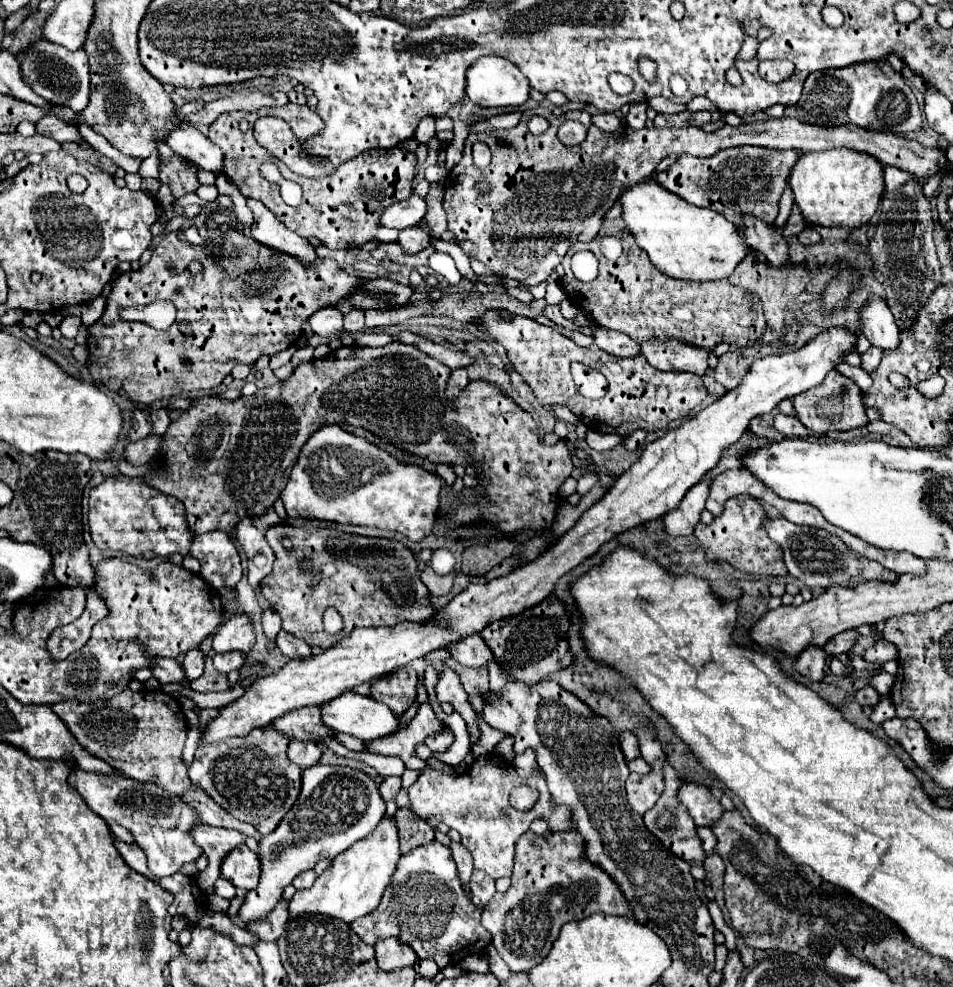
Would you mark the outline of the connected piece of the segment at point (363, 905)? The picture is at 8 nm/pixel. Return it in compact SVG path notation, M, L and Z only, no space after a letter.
M389 817L381 819L381 825L365 837L365 841L357 841L357 845L349 847L345 853L333 859L333 865L315 879L311 889L297 891L289 901L289 921L303 915L325 915L339 919L343 923L353 923L365 915L369 915L381 901L385 887L397 867L401 857L399 837L395 821Z

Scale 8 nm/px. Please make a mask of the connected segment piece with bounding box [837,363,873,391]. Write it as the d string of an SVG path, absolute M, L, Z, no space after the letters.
M839 363L837 369L839 369L845 377L853 379L853 381L861 387L861 391L867 391L867 389L871 387L871 383L873 383L871 375L869 375L865 369L861 369L861 367L853 367L853 365L849 365L849 363Z

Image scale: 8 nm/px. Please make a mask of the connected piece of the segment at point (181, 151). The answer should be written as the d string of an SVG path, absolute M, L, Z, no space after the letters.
M193 123L175 127L167 137L165 143L181 157L187 157L195 165L203 167L205 171L221 171L223 153L221 149L211 143Z

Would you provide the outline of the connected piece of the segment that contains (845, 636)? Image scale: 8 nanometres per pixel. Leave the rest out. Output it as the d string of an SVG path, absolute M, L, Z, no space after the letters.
M845 631L845 633L839 633L837 637L833 637L833 641L829 641L829 645L825 645L825 651L827 651L829 655L849 653L849 651L855 647L857 637L859 637L857 631Z

